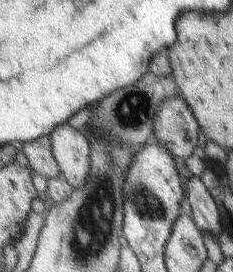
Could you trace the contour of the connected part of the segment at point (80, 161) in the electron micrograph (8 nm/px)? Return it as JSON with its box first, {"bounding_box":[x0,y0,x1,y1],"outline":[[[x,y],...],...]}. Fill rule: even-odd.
{"bounding_box":[51,124,91,189],"outline":[[[70,124],[56,126],[51,134],[53,140],[53,155],[60,165],[62,176],[68,179],[75,189],[82,188],[91,171],[91,144],[84,132],[74,128]]]}

